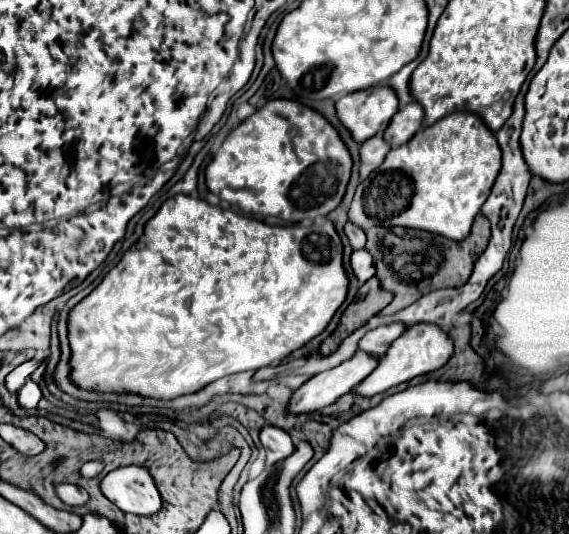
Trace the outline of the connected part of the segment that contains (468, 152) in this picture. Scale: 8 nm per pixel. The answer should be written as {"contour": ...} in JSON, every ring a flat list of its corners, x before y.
{"contour":[[474,113,446,115,446,119,440,119,438,123,418,131,408,143,394,147,384,159,384,163,358,185,354,201,348,211,350,221,360,225,362,229,370,229,376,225,384,225,384,227,402,225,402,227,416,227,430,233,438,233,454,241,462,241,470,233,472,221,480,213,484,199,490,195,490,189,500,171,500,161,502,161,502,151,496,141,496,135,488,131,488,127,478,115]]}

